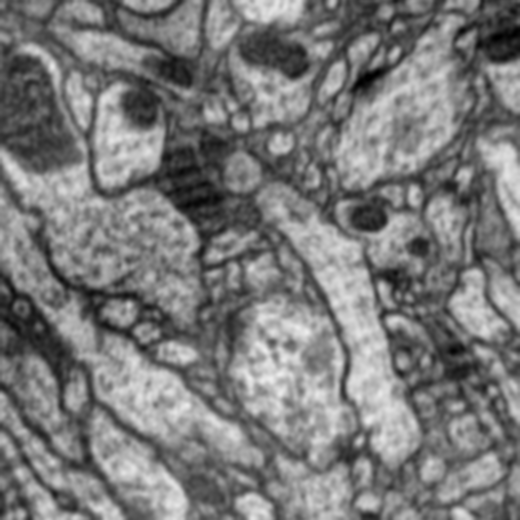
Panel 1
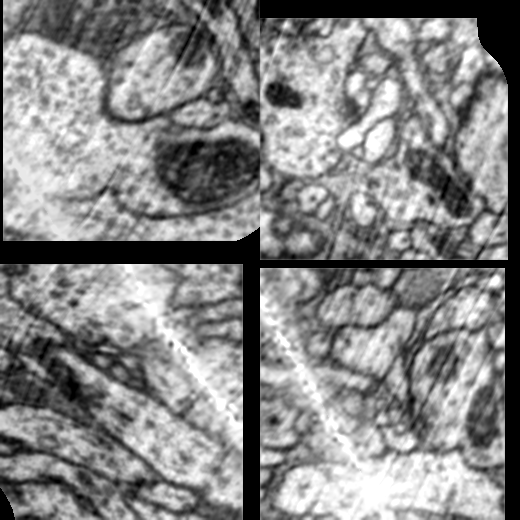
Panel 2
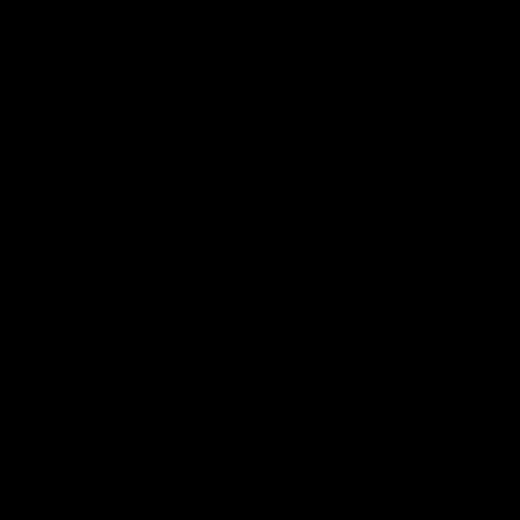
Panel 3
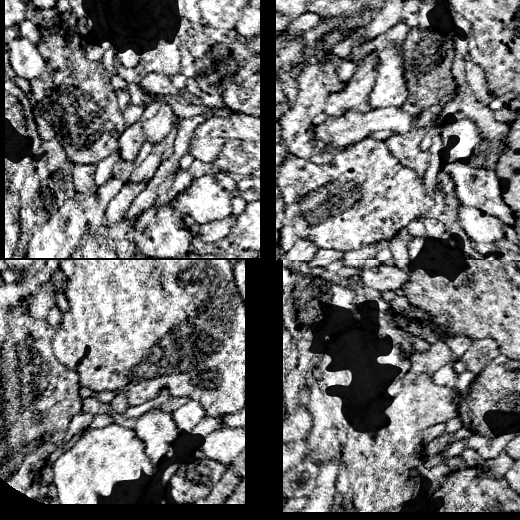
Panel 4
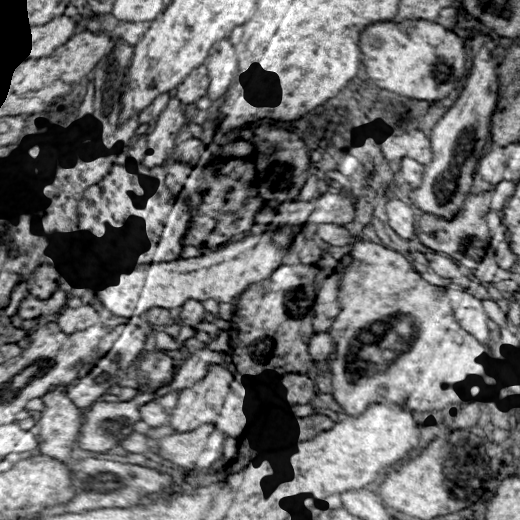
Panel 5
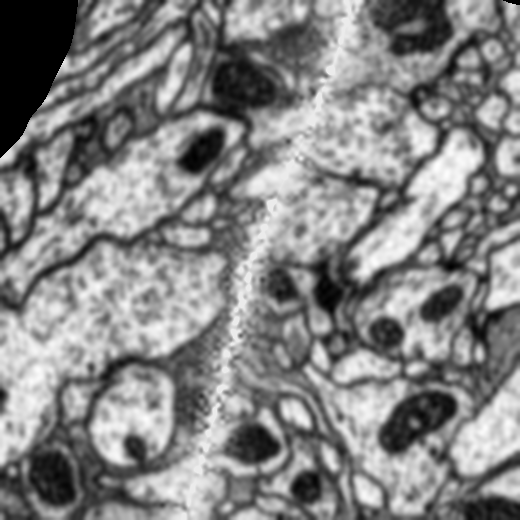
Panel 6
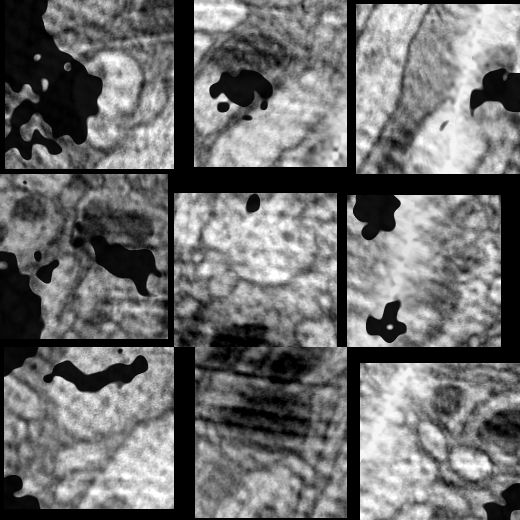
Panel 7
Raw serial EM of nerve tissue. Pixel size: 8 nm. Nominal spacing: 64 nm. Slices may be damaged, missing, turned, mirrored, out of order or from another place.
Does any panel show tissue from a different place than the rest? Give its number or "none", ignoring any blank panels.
4

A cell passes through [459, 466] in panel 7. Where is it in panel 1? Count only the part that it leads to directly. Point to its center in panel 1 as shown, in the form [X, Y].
[281, 142]

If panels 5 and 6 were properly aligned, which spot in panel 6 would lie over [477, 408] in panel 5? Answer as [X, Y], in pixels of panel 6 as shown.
[439, 514]

